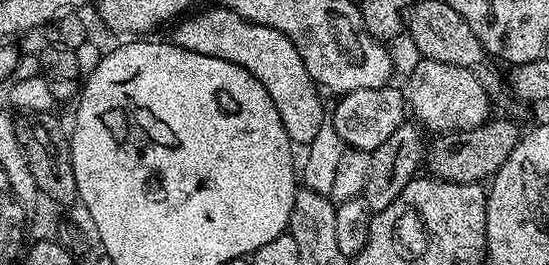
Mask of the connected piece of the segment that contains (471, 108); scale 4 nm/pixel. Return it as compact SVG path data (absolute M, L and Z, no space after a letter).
M420 58L408 78L406 102L416 113L415 121L425 131L451 132L454 130L472 130L489 121L488 105L490 99L484 91L479 77L473 71L455 66L449 62L439 62L429 58Z

